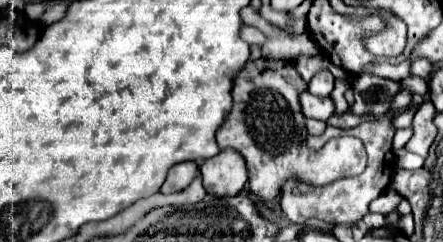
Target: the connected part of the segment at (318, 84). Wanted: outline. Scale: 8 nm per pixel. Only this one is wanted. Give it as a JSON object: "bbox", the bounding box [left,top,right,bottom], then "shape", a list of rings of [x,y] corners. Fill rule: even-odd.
{"bbox":[307,68,335,96],"shape":[[[323,68],[323,70],[319,70],[319,72],[311,78],[307,90],[313,92],[313,94],[317,94],[317,96],[329,96],[331,90],[333,90],[333,82],[335,82],[333,74],[331,74],[327,68]]]}

